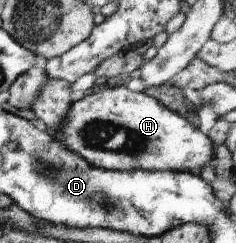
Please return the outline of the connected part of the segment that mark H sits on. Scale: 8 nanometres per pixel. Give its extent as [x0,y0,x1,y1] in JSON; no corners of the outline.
[53,85,215,172]

